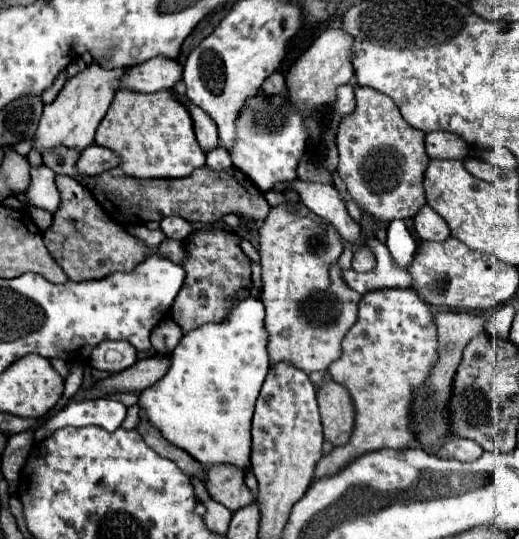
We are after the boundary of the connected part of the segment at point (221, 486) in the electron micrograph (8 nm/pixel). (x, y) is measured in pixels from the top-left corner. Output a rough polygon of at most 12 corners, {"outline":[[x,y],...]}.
{"outline":[[232,464],[206,470],[212,500],[236,512],[254,500],[244,470]]}

